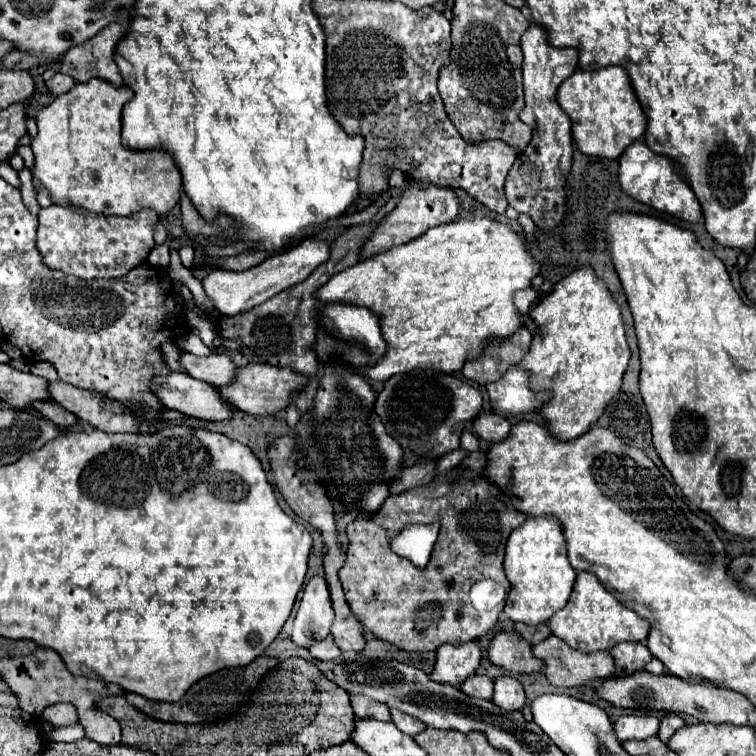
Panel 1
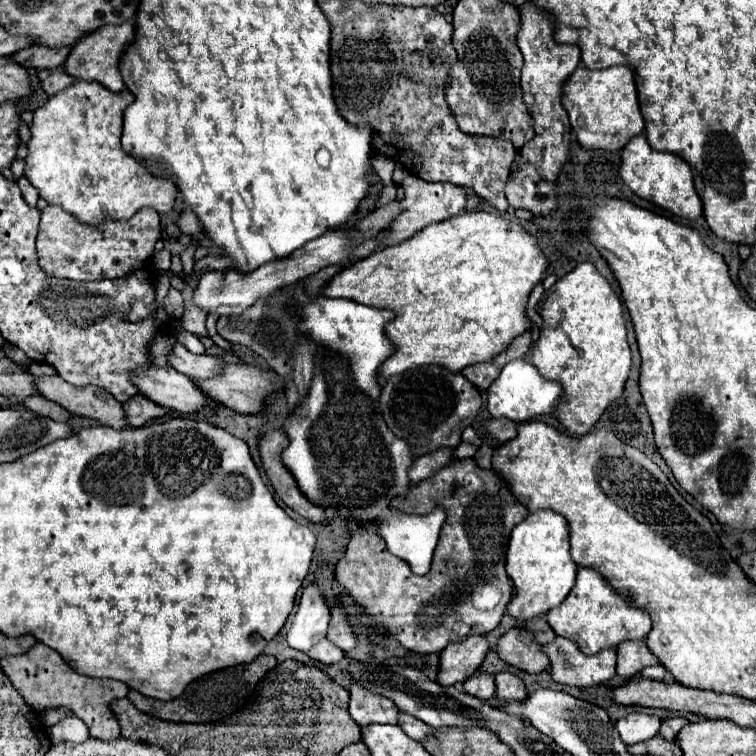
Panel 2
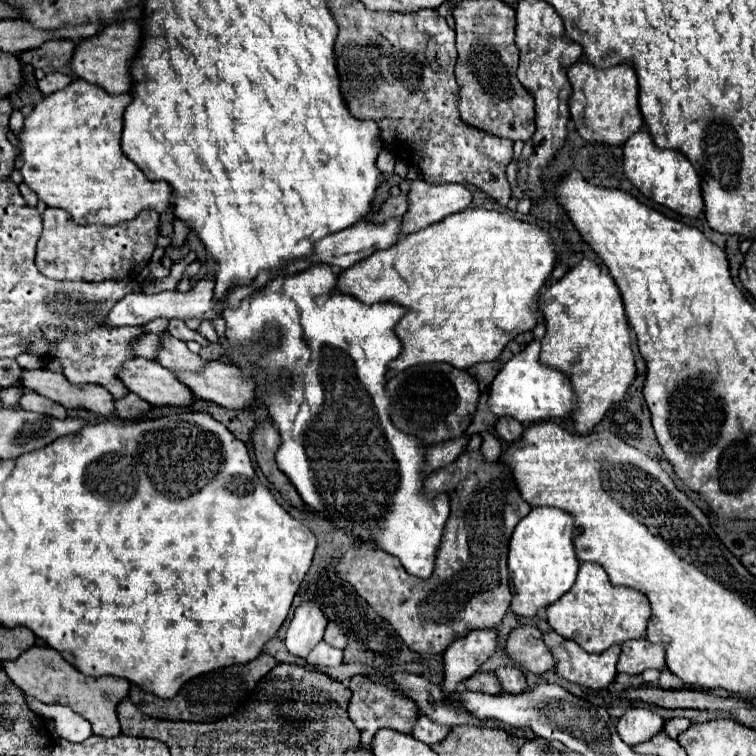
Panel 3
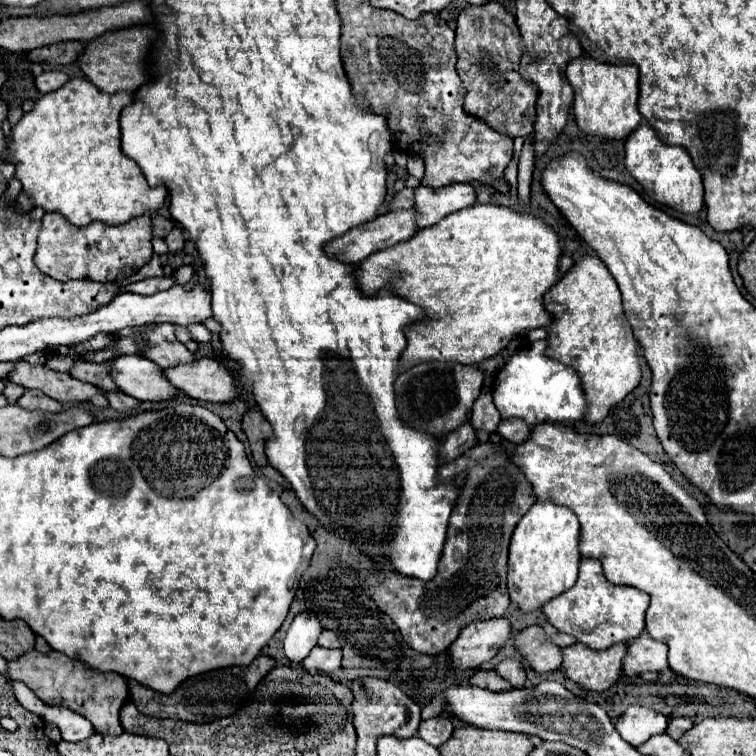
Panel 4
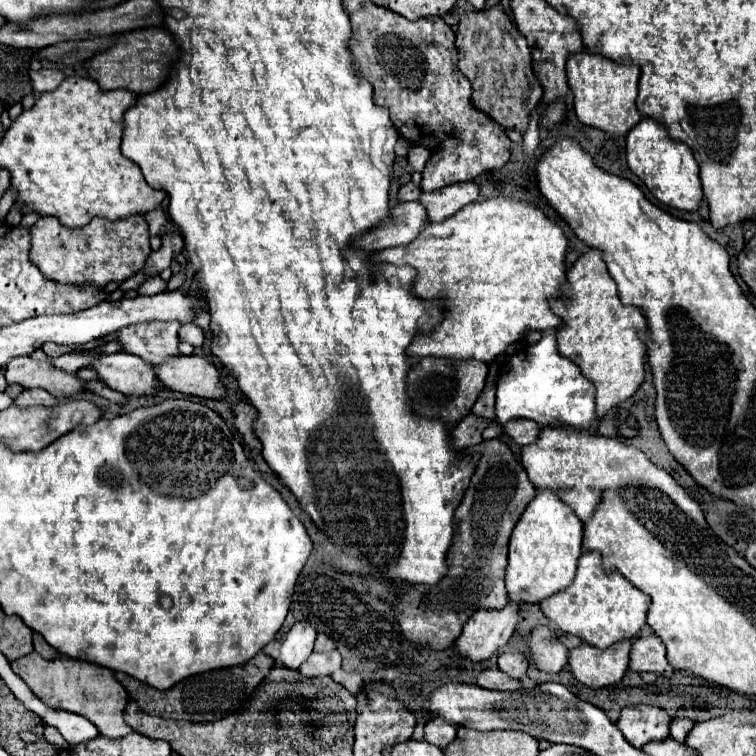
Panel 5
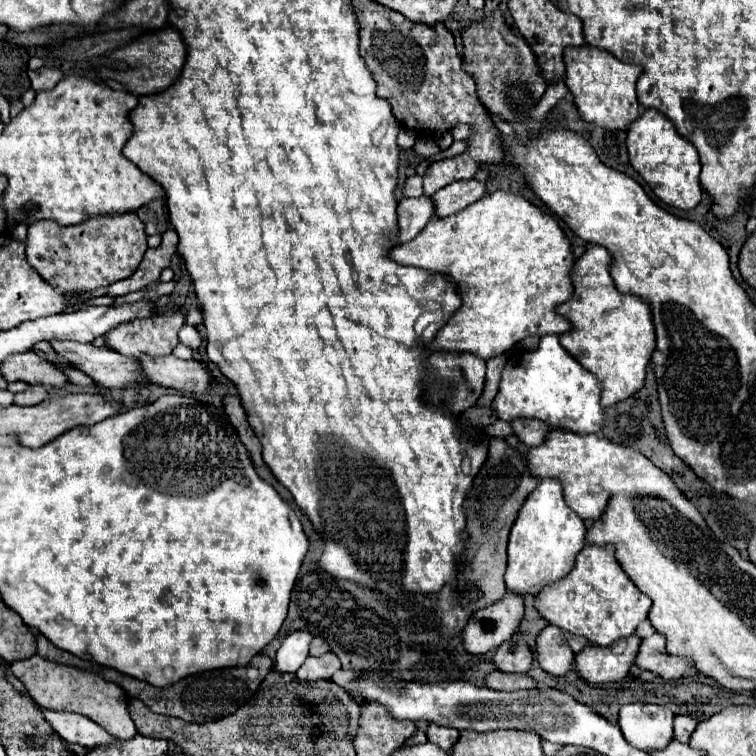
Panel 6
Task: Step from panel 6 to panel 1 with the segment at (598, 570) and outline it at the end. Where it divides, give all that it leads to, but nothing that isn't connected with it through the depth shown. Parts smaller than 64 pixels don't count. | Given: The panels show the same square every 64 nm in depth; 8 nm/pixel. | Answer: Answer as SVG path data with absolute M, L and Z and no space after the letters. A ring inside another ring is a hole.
M578 572L568 604L562 610L558 610L548 620L548 624L554 636L562 638L568 646L580 652L610 650L620 642L642 642L650 632L650 624L636 612L620 604L590 572Z

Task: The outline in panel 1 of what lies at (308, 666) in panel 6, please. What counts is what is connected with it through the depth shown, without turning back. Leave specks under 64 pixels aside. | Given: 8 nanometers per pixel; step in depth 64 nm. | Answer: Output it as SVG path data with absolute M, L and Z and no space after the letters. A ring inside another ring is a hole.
M328 634L324 640L316 642L316 644L310 648L310 654L312 654L312 658L316 658L316 660L336 660L342 652L340 652L340 648L336 646L334 636Z

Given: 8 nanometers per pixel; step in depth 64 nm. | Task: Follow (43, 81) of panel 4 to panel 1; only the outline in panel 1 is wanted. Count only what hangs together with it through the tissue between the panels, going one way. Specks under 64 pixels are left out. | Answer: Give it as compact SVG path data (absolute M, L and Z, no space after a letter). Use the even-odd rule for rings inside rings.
M56 72L56 74L46 82L50 94L54 94L54 96L60 96L60 94L68 92L74 84L76 84L76 80L74 80L72 76L66 76L66 74L60 74L60 72Z

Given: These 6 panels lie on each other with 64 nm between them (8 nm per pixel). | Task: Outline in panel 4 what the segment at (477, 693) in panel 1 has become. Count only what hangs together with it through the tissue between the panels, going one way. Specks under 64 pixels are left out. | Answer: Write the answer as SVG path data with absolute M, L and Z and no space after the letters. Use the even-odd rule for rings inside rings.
M476 670L474 676L470 678L470 684L472 686L480 686L480 688L486 688L486 690L492 690L492 692L504 692L504 690L510 690L512 686L506 684L504 678L500 678L494 670Z

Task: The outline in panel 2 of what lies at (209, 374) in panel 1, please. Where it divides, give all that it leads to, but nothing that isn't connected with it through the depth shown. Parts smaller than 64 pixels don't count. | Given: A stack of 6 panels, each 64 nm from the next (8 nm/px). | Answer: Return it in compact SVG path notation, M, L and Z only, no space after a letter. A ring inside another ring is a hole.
M176 344L172 348L172 354L168 356L170 366L176 368L178 372L194 378L194 380L208 380L208 376L216 376L216 372L220 372L220 368L224 368L224 360L218 356L196 356L192 352L188 352L182 344Z

